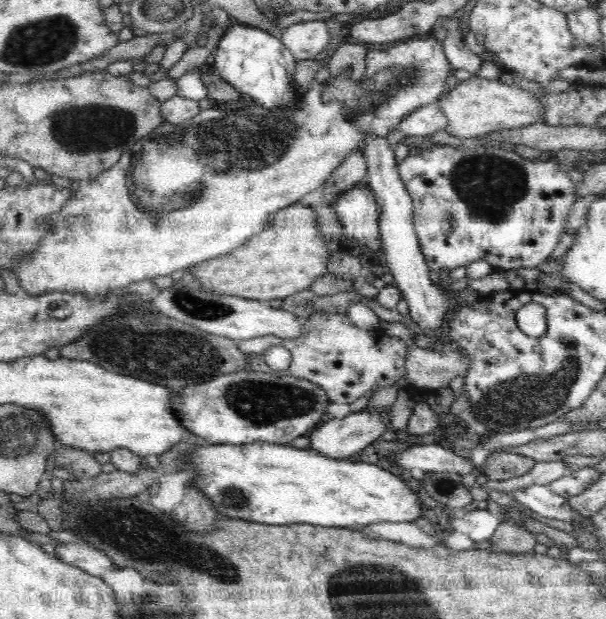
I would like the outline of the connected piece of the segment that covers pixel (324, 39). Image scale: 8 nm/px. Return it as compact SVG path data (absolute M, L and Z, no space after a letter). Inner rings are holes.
M321 20L294 23L285 27L280 35L280 40L298 61L315 58L332 42L328 26Z

